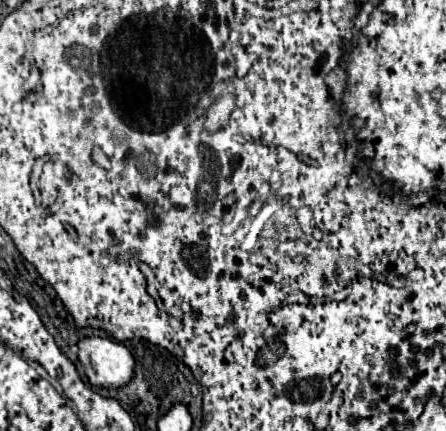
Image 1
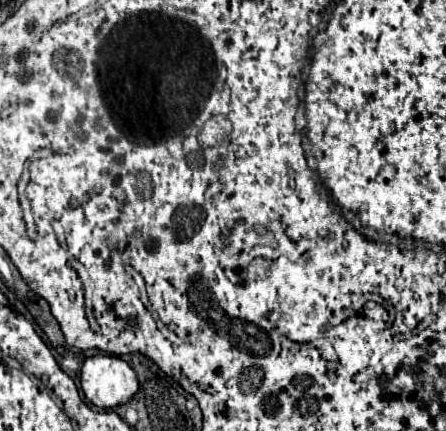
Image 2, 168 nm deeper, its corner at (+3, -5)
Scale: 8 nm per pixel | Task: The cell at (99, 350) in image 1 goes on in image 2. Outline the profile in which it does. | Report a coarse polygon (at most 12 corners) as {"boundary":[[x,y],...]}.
{"boundary":[[116,355],[88,357],[80,387],[96,407],[138,391],[134,369]]}

